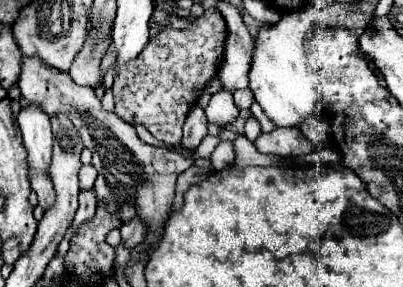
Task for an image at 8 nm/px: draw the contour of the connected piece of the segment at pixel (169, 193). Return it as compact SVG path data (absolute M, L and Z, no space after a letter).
M23 58L23 70L17 86L21 90L25 106L43 108L43 112L47 112L49 116L65 114L75 124L83 138L83 144L93 152L93 166L99 172L95 180L97 202L101 202L107 208L107 212L117 212L123 224L133 218L139 218L147 230L143 240L147 252L159 240L163 224L173 212L177 176L193 165L197 158L211 156L219 142L233 141L239 135L227 129L222 129L218 136L208 134L193 157L185 158L167 148L155 148L141 142L131 124L123 122L117 114L105 112L101 108L101 102L91 88L75 84L69 74L49 68L39 58Z

